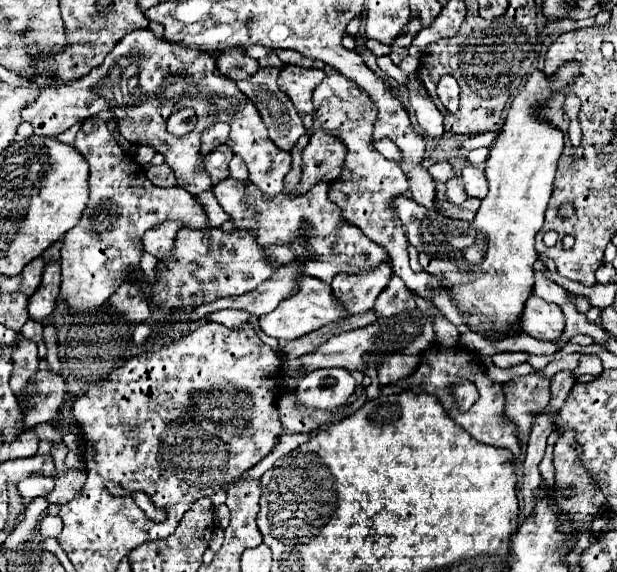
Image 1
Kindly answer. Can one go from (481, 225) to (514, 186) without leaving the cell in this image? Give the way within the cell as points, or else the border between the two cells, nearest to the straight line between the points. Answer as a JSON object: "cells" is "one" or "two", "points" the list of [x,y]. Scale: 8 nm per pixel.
{"cells":"one","points":[[504,211]]}

